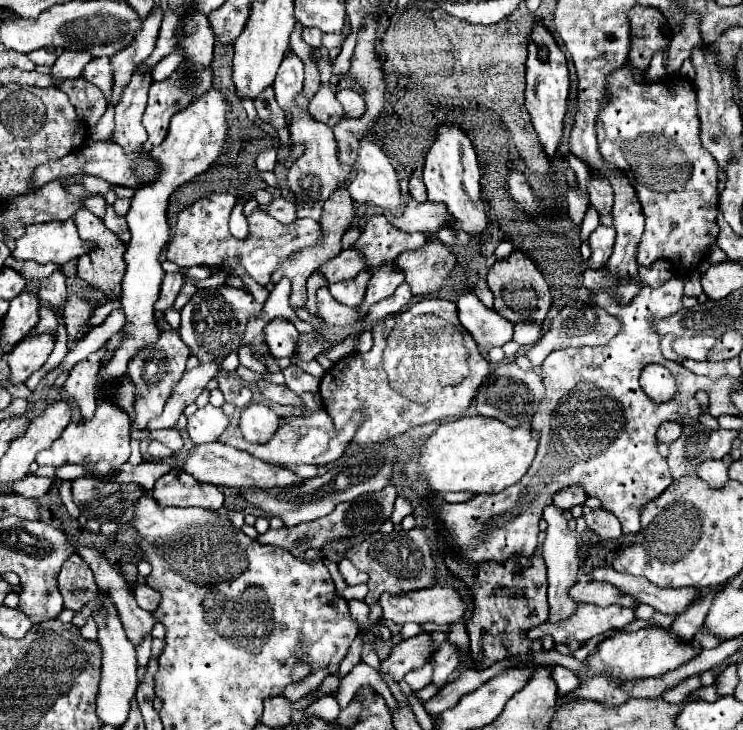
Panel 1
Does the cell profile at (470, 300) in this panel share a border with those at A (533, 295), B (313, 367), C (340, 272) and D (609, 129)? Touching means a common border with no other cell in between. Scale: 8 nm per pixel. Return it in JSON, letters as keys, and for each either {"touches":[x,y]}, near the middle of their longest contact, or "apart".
{"A":{"touches":[503,317]},"B":"apart","C":"apart","D":"apart"}

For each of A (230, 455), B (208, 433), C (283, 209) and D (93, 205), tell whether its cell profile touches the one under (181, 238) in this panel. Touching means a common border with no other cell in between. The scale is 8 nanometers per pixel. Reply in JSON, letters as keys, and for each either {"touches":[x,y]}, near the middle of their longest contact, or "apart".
{"A":"apart","B":"apart","C":{"touches":[276,219]},"D":"apart"}

